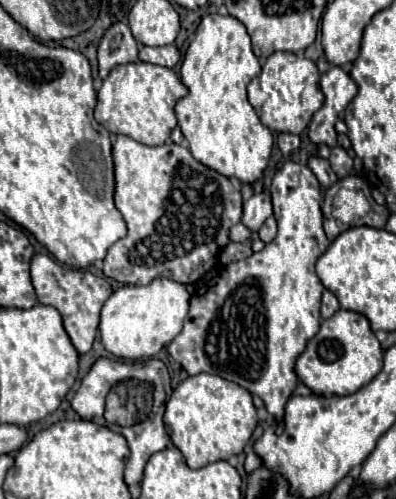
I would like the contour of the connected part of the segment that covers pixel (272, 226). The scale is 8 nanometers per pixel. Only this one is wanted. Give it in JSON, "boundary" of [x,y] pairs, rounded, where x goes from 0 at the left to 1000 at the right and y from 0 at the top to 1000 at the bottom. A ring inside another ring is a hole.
{"boundary":[[[679,435],[679,439],[664,447],[664,455],[654,459],[654,479],[659,479],[664,487],[684,487],[684,483],[694,479],[694,471],[699,471],[699,447],[694,447],[689,435]]]}

